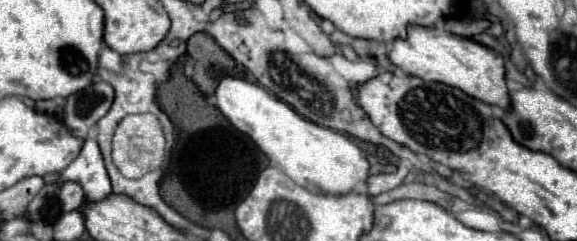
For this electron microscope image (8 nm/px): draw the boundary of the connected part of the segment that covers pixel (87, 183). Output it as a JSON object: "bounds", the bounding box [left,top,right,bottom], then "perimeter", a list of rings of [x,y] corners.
{"bounds":[44,141,113,203],"perimeter":[[[85,141],[83,151],[66,170],[44,177],[45,184],[63,185],[67,181],[75,181],[83,187],[83,197],[87,203],[103,201],[113,193],[101,151],[97,149],[95,141]]]}

